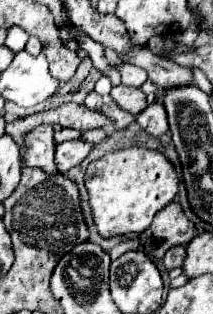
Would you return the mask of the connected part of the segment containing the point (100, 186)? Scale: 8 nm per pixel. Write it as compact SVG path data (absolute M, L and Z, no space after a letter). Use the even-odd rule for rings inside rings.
M129 147L125 151L107 153L105 157L89 163L85 187L99 235L115 237L145 231L151 225L155 213L169 205L177 195L179 179L173 165L159 151Z

